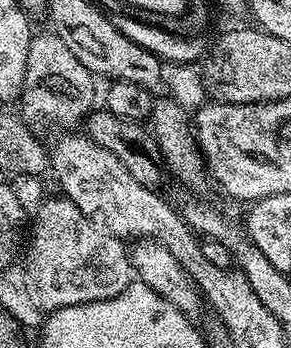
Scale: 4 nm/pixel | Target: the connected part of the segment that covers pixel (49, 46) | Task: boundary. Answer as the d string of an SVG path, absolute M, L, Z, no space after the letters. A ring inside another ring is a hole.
M50 30L33 35L30 54L26 54L26 78L24 89L20 92L19 107L24 107L22 116L29 125L41 124L44 128L72 130L75 124L85 123L96 103L96 84L94 75L78 62L71 50Z

